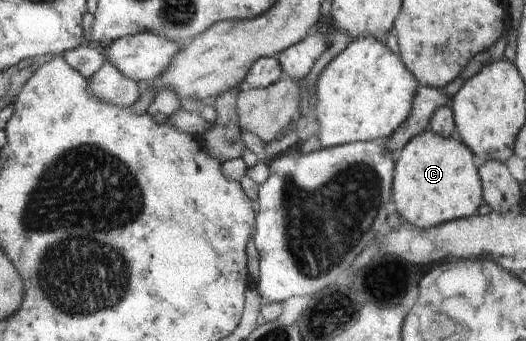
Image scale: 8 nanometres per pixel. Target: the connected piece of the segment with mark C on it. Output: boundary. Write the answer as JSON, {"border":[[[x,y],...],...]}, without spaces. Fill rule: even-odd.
{"border":[[[430,128],[414,136],[398,152],[393,168],[393,201],[396,211],[409,224],[417,228],[428,229],[460,218],[469,218],[476,214],[484,198],[482,182],[478,172],[478,161],[474,154],[460,141],[453,138],[443,138]]]}

